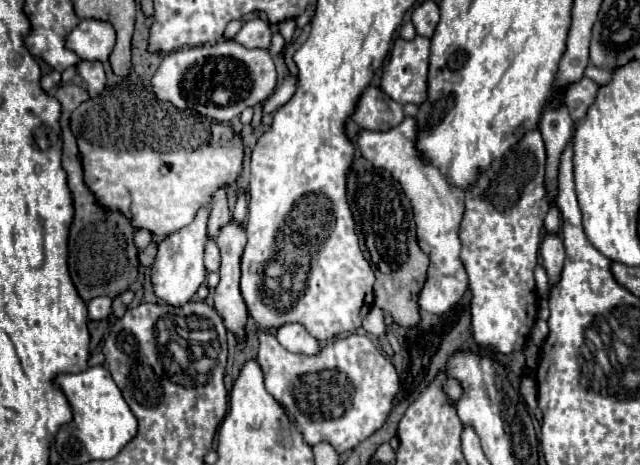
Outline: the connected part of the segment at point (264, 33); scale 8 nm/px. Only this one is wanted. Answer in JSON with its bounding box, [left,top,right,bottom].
[235,18,271,50]

